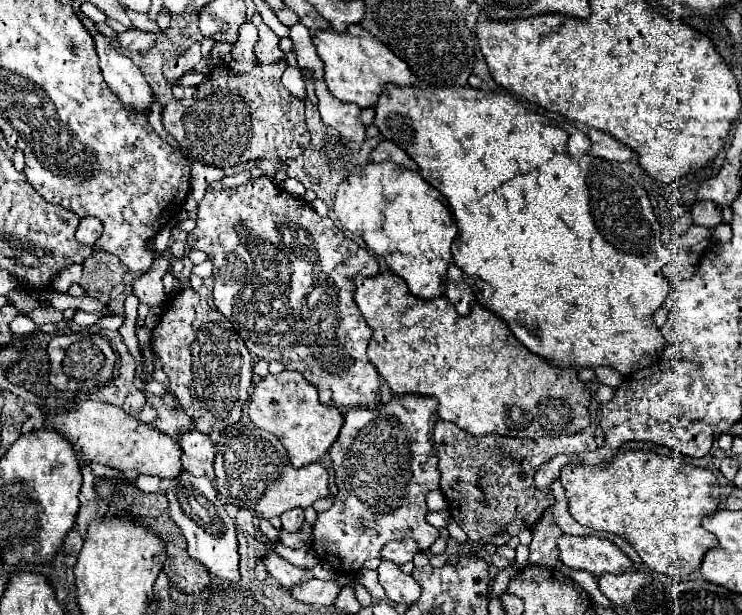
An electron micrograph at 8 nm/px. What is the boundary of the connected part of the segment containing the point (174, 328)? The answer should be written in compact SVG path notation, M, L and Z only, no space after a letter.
M191 288L175 294L153 330L151 348L163 362L171 392L199 432L221 432L241 420L243 406L253 388L255 360L233 324L219 310L211 308L203 296Z

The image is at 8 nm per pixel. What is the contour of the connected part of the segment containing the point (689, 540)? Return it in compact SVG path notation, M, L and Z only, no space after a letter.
M627 450L599 466L569 464L561 470L559 480L569 498L569 512L579 524L625 538L657 572L691 574L705 552L719 544L701 524L703 518L717 512L721 502L719 480L707 468L681 464L673 456L657 452Z

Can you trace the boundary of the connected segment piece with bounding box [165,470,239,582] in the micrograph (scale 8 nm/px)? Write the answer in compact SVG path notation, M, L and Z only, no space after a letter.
M183 470L177 478L169 480L165 496L169 500L171 520L181 528L187 540L189 556L199 560L203 566L207 566L207 570L213 576L237 582L239 580L239 554L237 554L235 526L233 526L233 520L225 514L225 508L211 480L207 476L193 476L187 470Z

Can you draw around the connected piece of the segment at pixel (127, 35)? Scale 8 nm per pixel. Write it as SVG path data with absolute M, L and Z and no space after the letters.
M127 30L115 36L115 42L121 50L149 50L155 44L155 36L151 32L141 32L141 30Z

